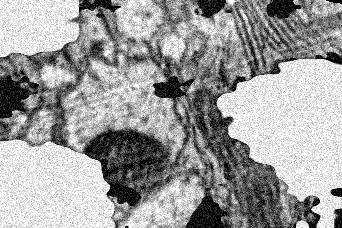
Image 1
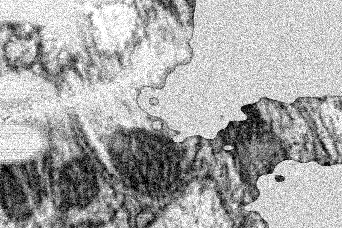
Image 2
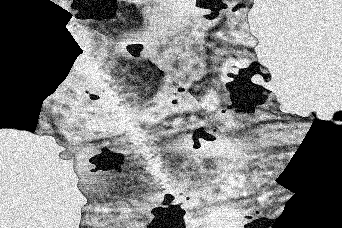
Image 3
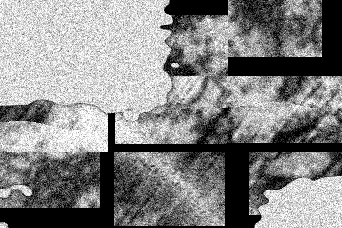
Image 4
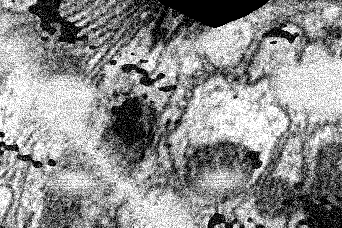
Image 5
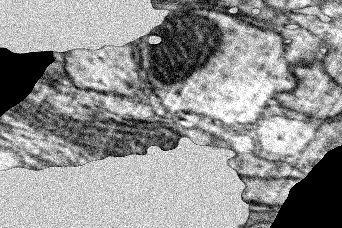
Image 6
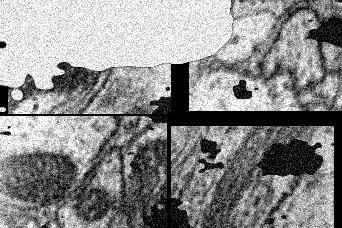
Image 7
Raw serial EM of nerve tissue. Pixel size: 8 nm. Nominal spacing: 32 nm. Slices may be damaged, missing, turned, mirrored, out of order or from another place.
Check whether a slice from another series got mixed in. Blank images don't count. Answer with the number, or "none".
4

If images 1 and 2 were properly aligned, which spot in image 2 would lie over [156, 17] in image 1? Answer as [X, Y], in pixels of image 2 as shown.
[130, 20]

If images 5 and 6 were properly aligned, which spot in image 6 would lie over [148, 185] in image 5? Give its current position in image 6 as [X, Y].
[131, 101]

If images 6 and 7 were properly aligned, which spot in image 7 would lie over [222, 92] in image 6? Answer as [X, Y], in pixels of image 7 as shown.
[33, 124]

